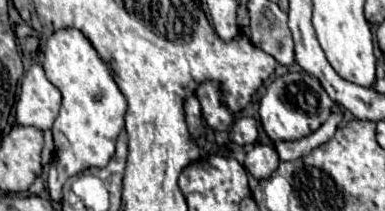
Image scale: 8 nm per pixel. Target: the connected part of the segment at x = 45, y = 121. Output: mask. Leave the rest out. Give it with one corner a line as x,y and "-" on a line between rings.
34,64
22,80
16,104
16,120
22,126
48,130
60,108
60,90
46,78
40,64

